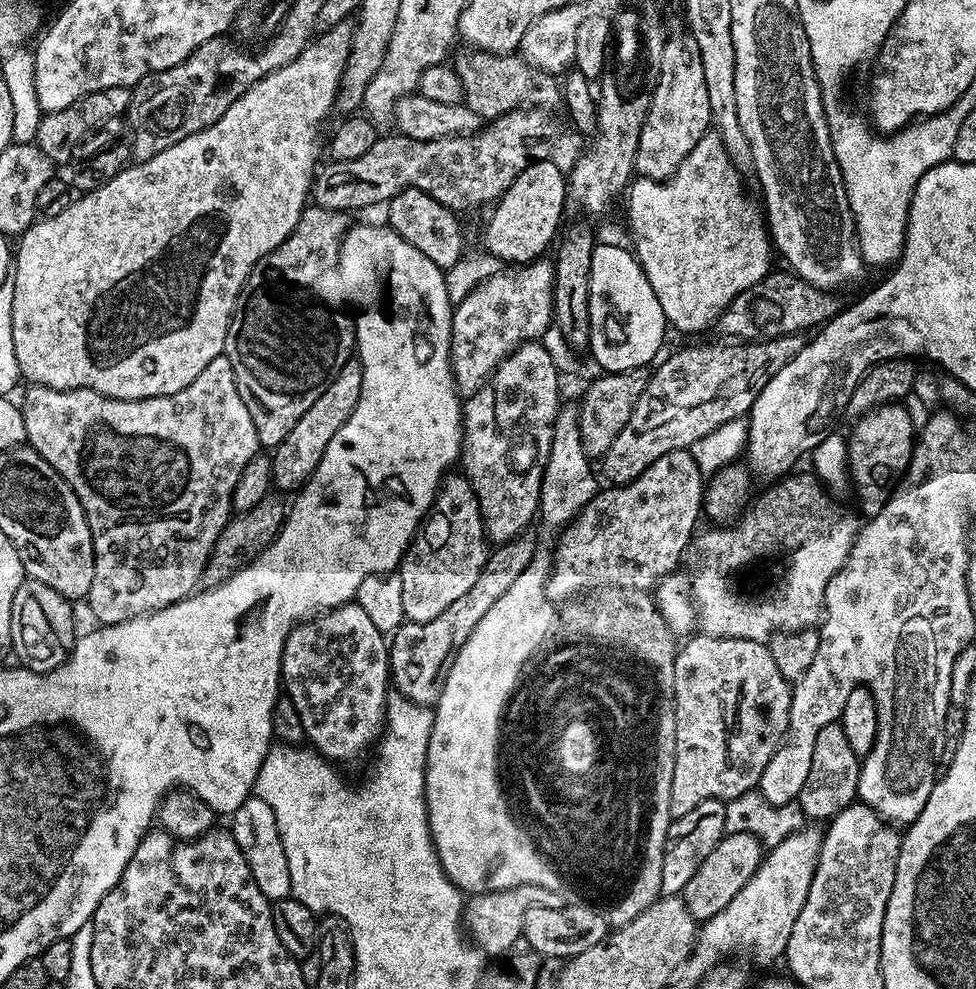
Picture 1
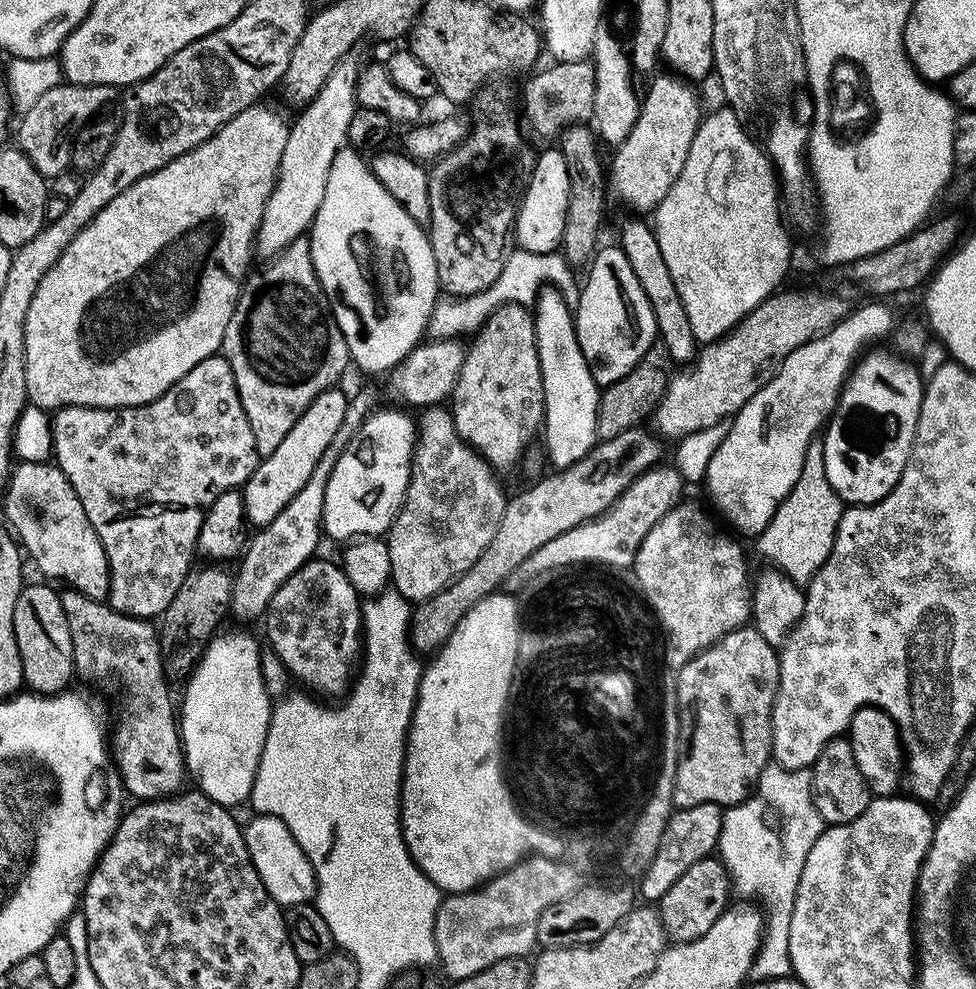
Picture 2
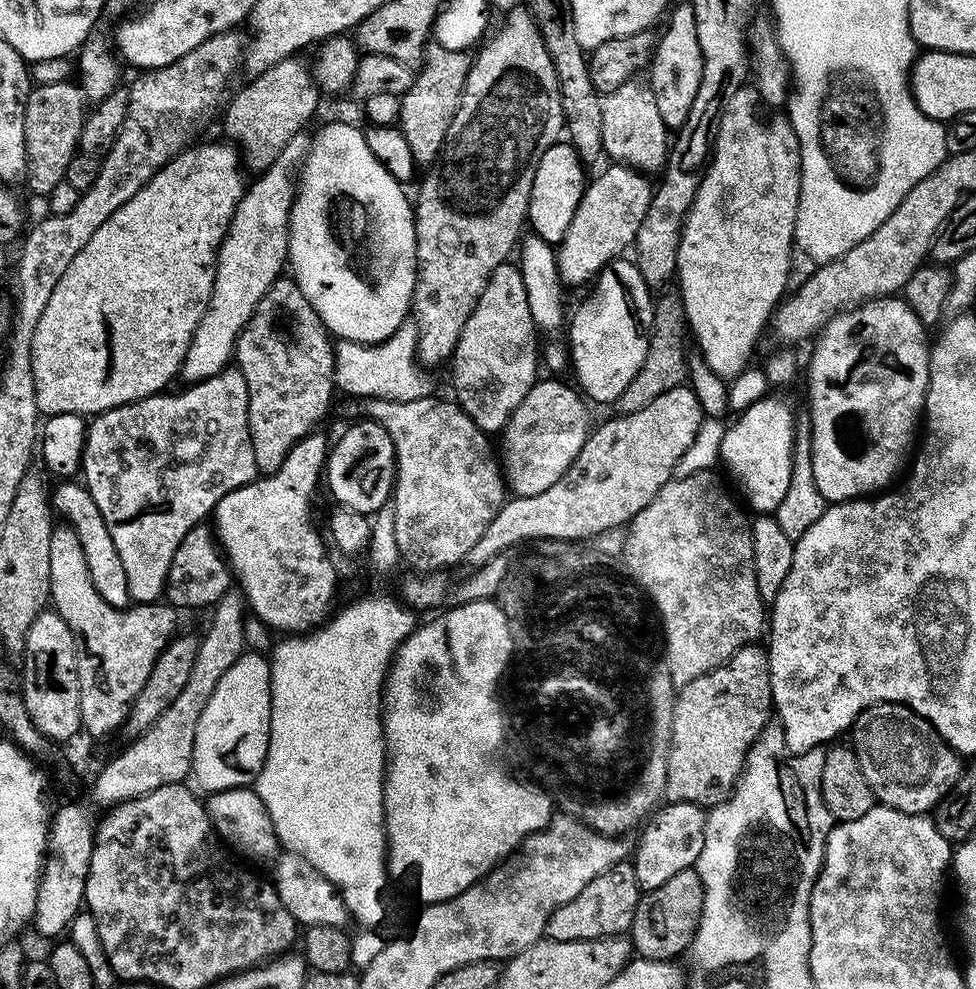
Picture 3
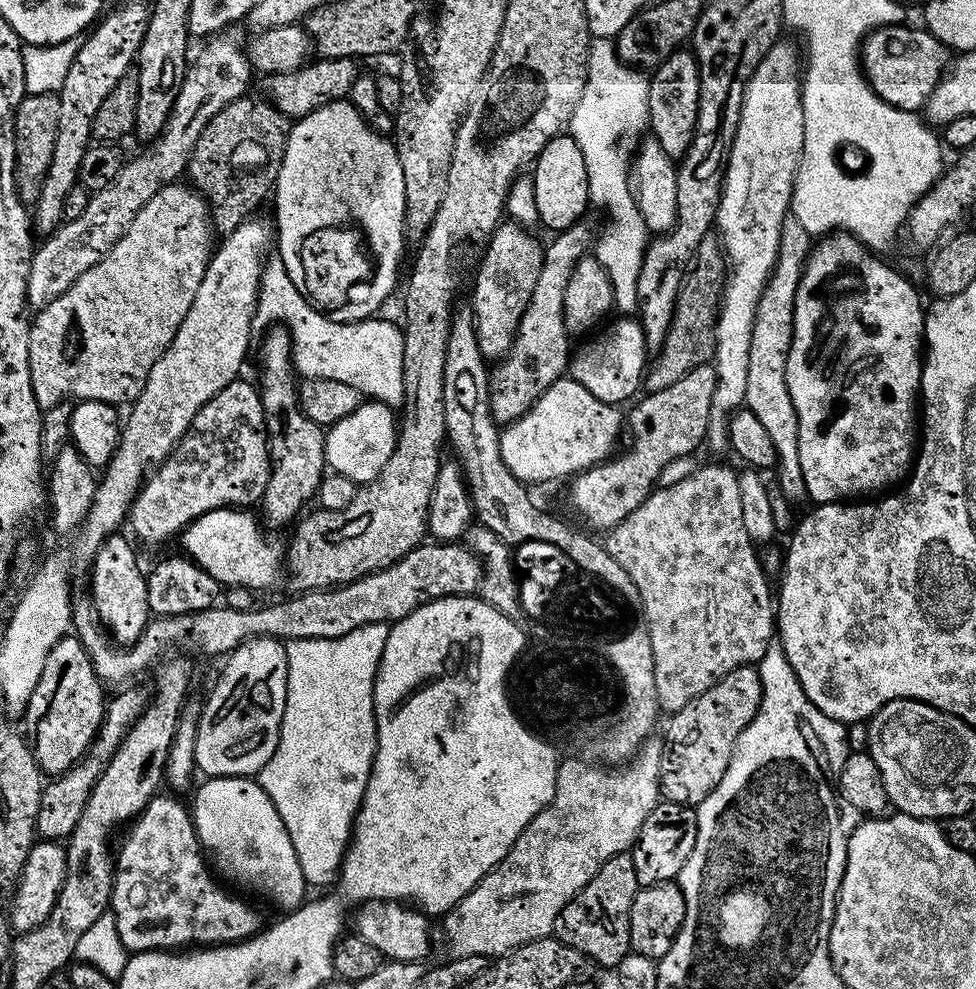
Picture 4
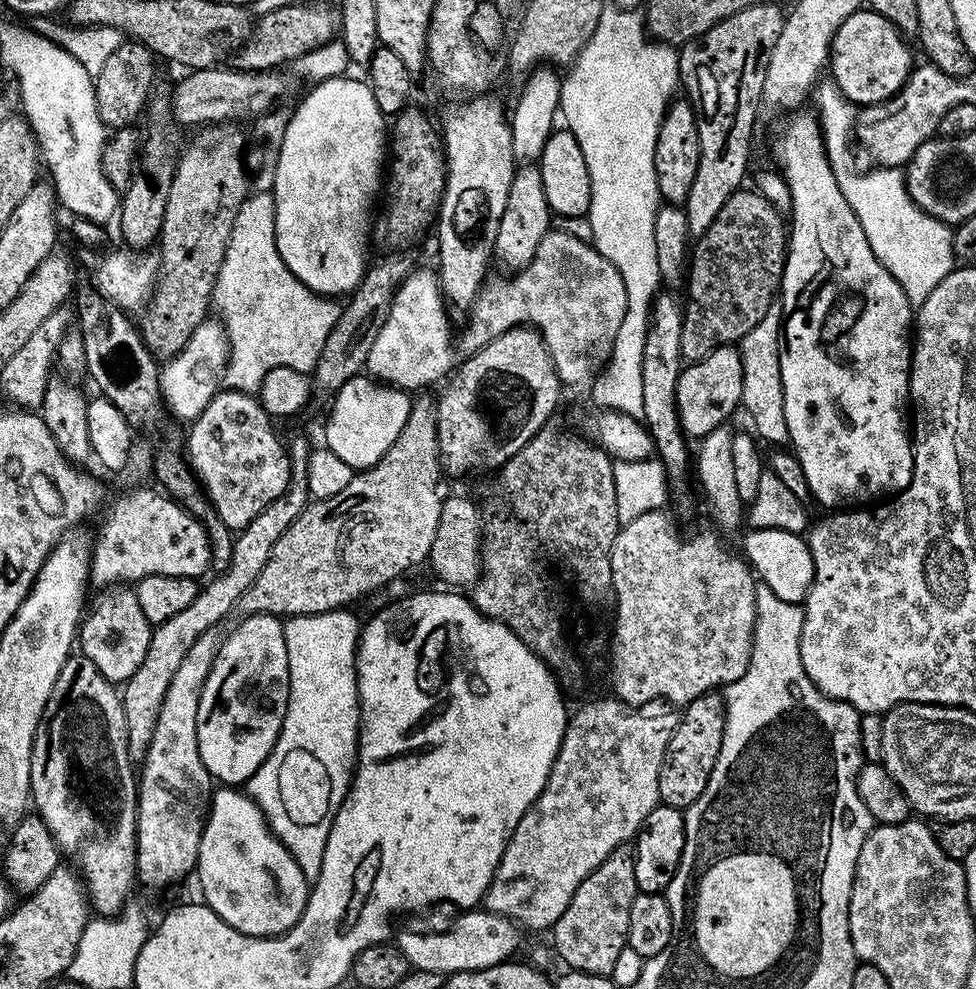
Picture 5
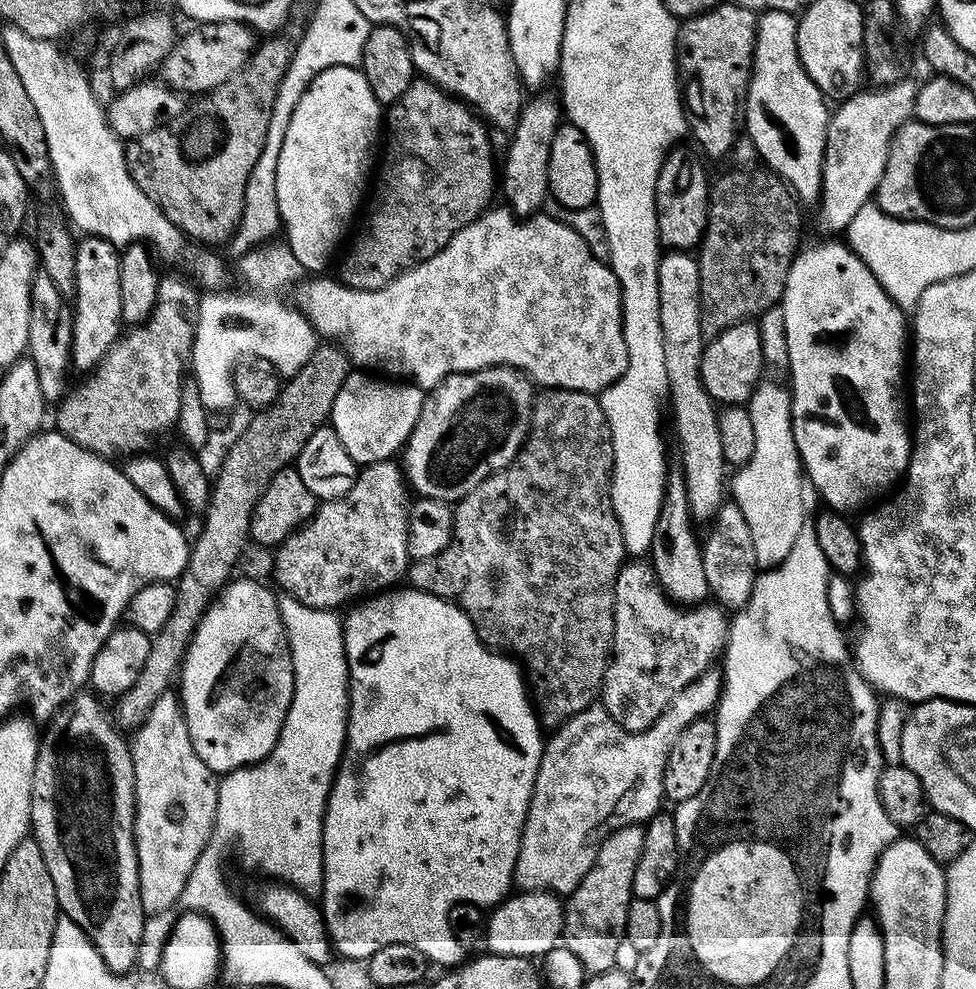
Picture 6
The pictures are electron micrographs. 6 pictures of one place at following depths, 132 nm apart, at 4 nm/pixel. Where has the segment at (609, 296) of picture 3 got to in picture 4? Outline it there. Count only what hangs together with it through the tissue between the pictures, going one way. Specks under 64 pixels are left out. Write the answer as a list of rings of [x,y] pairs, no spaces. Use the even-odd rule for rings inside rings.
[[[637,319],[620,320],[608,330],[586,343],[573,355],[569,365],[572,379],[587,388],[598,400],[610,405],[621,405],[641,387],[648,362],[645,335]]]

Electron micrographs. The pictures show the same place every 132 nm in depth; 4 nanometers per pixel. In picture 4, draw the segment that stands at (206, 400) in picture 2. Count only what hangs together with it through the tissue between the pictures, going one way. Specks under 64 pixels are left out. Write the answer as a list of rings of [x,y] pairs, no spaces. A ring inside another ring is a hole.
[[[244,379],[231,380],[225,388],[218,390],[218,394],[214,394],[214,398],[210,398],[210,402],[206,402],[206,406],[202,406],[198,419],[177,442],[176,449],[145,479],[140,491],[133,498],[126,517],[127,523],[132,523],[131,535],[137,541],[140,539],[148,544],[162,543],[164,536],[160,533],[160,528],[166,527],[168,520],[176,520],[177,529],[182,530],[189,522],[210,510],[225,506],[244,510],[249,506],[259,505],[260,499],[264,497],[266,482],[270,482],[266,418],[262,414],[259,387],[253,381],[251,384]]]

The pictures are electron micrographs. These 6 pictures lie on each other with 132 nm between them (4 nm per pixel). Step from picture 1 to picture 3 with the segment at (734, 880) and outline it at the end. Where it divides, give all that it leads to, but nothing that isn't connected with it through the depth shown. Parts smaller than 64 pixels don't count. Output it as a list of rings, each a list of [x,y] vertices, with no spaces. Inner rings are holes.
[[[695,867],[678,870],[674,878],[662,882],[662,886],[649,888],[641,895],[632,919],[630,939],[637,957],[646,960],[675,961],[689,951],[698,930],[704,905],[702,878]]]

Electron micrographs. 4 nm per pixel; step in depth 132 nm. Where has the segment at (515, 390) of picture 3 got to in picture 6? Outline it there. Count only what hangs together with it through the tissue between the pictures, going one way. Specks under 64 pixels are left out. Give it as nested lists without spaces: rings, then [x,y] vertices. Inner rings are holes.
[[[536,94],[536,96],[527,101],[520,110],[520,116],[516,119],[516,127],[511,129],[510,136],[512,141],[508,144],[508,153],[505,154],[504,160],[502,156],[502,196],[506,199],[507,207],[516,213],[517,217],[527,218],[537,215],[541,211],[540,208],[544,204],[544,199],[549,199],[548,179],[550,178],[550,146],[554,142],[554,134],[559,130],[562,123],[562,104],[559,99],[556,100],[552,96],[544,96],[548,94]]]

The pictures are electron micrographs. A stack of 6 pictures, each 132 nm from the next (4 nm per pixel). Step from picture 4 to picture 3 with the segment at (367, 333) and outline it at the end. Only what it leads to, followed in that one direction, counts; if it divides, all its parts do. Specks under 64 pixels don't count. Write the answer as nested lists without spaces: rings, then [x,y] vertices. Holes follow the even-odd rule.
[[[409,318],[402,326],[398,326],[394,335],[377,344],[340,340],[335,345],[335,387],[339,391],[341,388],[348,398],[375,398],[394,402],[410,402],[429,395],[433,391],[432,380],[424,376],[425,369],[418,365],[416,358],[419,337],[416,321]]]

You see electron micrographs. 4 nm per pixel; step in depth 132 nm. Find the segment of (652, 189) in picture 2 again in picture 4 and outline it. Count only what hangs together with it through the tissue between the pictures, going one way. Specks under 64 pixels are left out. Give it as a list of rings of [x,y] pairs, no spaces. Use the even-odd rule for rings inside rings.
[[[581,222],[570,226],[564,232],[555,233],[552,241],[547,241],[538,283],[534,286],[534,294],[530,294],[530,302],[522,314],[514,342],[508,353],[491,369],[488,401],[493,418],[501,425],[507,426],[526,414],[538,402],[539,396],[569,371],[570,333],[564,325],[564,299],[576,261],[584,259],[594,244],[594,232],[586,225]]]

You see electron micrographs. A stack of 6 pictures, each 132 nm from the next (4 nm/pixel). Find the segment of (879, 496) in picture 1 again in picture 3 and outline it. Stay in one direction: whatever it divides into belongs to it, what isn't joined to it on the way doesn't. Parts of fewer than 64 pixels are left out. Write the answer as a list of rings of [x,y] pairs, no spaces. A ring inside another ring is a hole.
[[[882,296],[874,300],[866,300],[839,312],[829,324],[824,325],[811,345],[812,357],[808,360],[808,409],[807,415],[812,421],[812,453],[814,454],[814,482],[818,482],[818,490],[822,490],[825,501],[839,502],[841,500],[855,500],[867,497],[869,494],[879,493],[887,489],[888,484],[896,476],[896,471],[909,459],[908,447],[918,436],[918,429],[922,424],[924,399],[928,393],[928,357],[930,355],[930,336],[926,333],[926,325],[910,310],[910,306],[896,296]]]

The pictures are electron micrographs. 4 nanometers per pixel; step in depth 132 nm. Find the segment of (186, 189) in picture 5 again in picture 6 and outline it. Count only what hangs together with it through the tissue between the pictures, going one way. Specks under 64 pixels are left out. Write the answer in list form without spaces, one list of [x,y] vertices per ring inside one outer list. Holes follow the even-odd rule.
[[[161,275],[158,302],[154,302],[150,318],[146,318],[143,324],[129,327],[99,364],[85,375],[88,377],[55,405],[55,431],[99,456],[131,458],[151,449],[148,447],[152,444],[152,436],[160,436],[167,428],[170,430],[175,427],[178,406],[182,402],[183,372],[186,372],[186,358],[192,355],[192,343],[196,337],[196,311],[200,309],[201,298],[197,285],[188,280],[180,276]]]

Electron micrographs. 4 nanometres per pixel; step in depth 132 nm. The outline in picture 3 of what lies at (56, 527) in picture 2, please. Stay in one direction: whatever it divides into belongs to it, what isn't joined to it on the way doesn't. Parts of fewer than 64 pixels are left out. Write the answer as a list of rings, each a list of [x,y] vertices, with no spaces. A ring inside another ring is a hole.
[[[60,482],[51,489],[50,504],[57,517],[65,516],[67,527],[78,534],[78,542],[82,544],[82,554],[86,554],[86,566],[90,566],[90,578],[94,582],[94,590],[106,598],[116,608],[127,609],[130,604],[126,570],[122,567],[122,558],[118,558],[118,549],[110,538],[110,530],[106,530],[106,522],[102,522],[102,514],[98,514],[98,506],[94,506],[94,498],[90,498],[87,488],[80,482]]]

